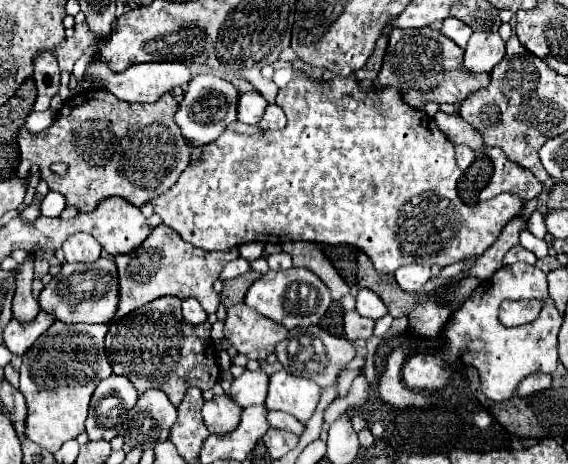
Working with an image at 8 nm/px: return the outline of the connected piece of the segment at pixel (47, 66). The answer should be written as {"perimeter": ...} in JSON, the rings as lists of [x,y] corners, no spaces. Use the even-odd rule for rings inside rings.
{"perimeter":[[[45,51],[35,59],[35,73],[33,79],[37,83],[37,101],[33,105],[35,111],[47,111],[51,97],[59,91],[61,75],[59,75],[59,65],[57,59]]]}

